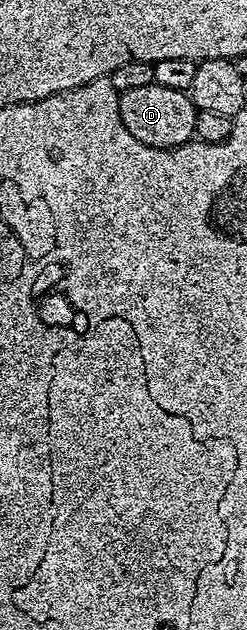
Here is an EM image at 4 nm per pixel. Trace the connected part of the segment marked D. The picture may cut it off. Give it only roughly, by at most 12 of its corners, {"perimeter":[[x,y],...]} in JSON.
{"perimeter":[[160,84],[117,95],[124,128],[152,148],[195,137],[189,93]]}

